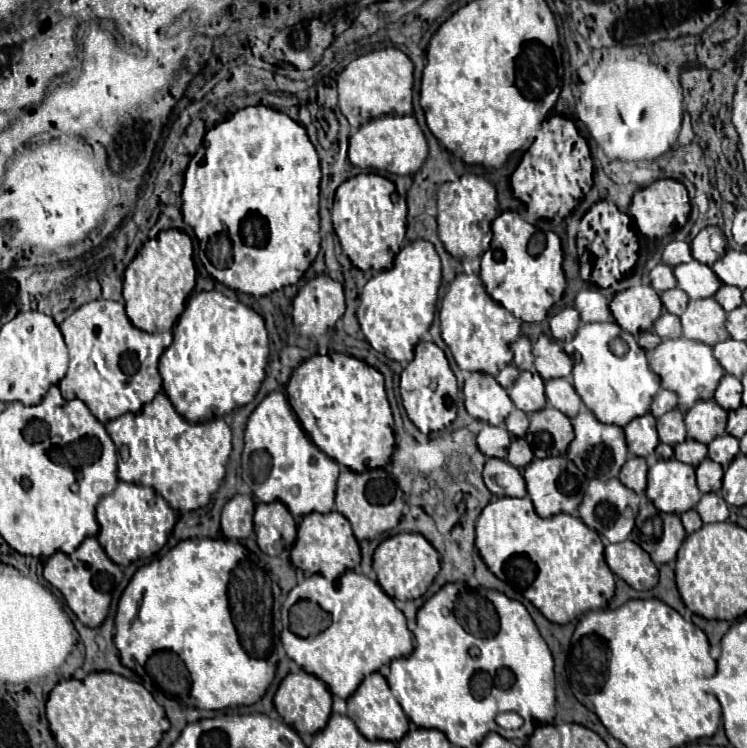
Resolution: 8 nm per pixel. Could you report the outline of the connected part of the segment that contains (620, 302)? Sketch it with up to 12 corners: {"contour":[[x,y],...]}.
{"contour":[[634,286],[610,302],[630,334],[652,330],[662,300],[652,286]]}

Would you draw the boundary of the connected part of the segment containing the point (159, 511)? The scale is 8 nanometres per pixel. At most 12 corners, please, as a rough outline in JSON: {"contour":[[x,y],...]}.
{"contour":[[128,482],[100,500],[98,542],[118,566],[168,542],[174,510]]}

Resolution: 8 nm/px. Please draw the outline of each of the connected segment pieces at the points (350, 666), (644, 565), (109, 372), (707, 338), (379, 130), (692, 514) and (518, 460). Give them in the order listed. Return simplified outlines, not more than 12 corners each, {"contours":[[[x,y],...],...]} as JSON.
{"contours":[[[313,574],[286,600],[314,600],[330,628],[284,628],[296,664],[344,700],[410,656],[412,632],[378,582]],[[636,542],[608,544],[610,570],[634,590],[658,584],[658,568]],[[88,302],[60,330],[60,382],[102,424],[162,390],[162,336],[122,302]],[[714,298],[690,300],[684,336],[708,346],[728,340],[726,312]],[[382,116],[350,138],[358,168],[412,176],[428,158],[414,116]],[[696,510],[684,512],[682,524],[688,534],[704,524]],[[512,438],[506,460],[522,470],[534,454],[524,438]]]}

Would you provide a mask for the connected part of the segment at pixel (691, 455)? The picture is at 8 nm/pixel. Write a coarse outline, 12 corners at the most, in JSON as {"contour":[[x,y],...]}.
{"contour":[[692,438],[674,446],[674,458],[698,466],[708,448]]}

